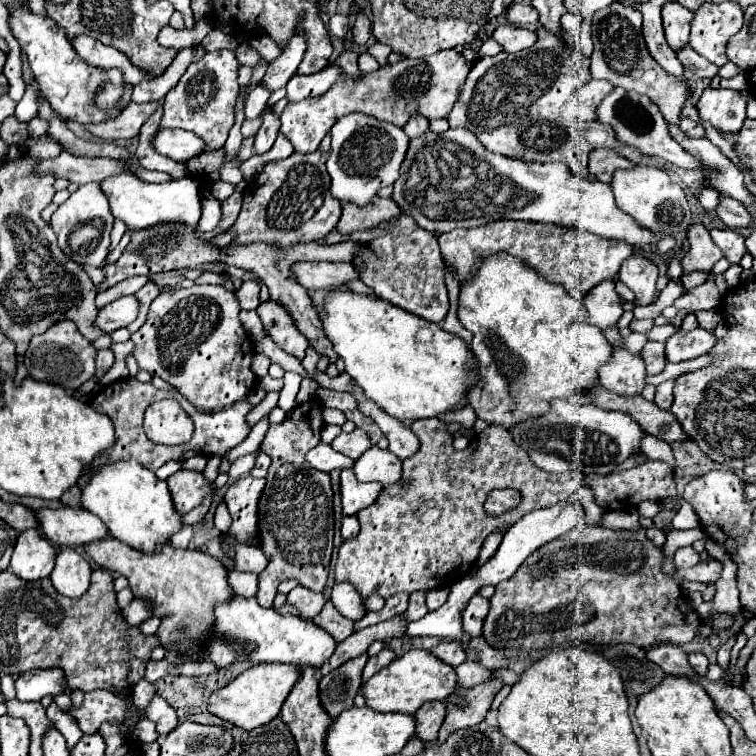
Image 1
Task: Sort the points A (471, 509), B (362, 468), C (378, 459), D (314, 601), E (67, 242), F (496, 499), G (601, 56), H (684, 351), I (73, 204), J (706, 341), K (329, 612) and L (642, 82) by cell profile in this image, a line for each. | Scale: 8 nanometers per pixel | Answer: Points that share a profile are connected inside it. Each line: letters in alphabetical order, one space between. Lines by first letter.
A
B C
D
E I
F
G L
H J
K

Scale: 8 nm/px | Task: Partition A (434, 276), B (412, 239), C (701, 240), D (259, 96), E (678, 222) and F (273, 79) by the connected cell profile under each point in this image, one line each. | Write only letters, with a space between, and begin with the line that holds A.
A B
C
D
E
F

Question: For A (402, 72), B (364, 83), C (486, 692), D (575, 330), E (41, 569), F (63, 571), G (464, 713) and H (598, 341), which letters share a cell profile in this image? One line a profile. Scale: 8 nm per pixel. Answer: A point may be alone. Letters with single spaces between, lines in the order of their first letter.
A B
C G
D H
E
F

